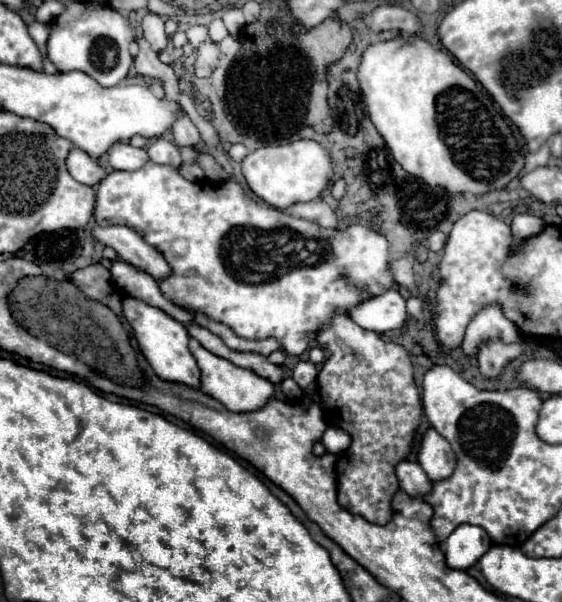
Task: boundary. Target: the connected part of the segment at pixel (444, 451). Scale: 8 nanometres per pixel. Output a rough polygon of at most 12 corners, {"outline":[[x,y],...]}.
{"outline":[[433,427],[419,441],[417,463],[431,481],[453,473],[455,453]]}

